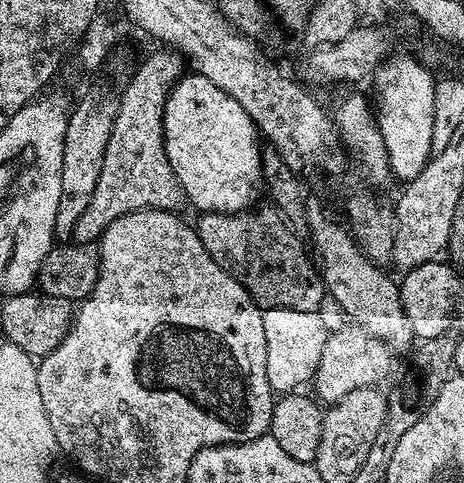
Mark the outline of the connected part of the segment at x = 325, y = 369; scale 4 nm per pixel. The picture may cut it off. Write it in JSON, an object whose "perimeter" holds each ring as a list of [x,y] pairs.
{"perimeter":[[[345,325],[329,332],[326,336],[324,353],[320,357],[320,365],[314,373],[312,380],[313,394],[323,404],[339,403],[354,389],[365,387],[378,387],[381,379],[390,371],[390,358],[392,352],[380,340],[372,337],[363,327]]]}

